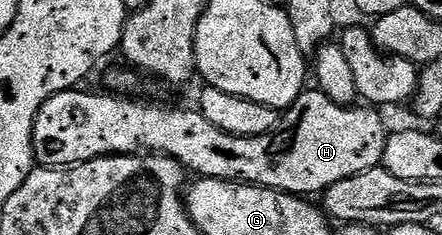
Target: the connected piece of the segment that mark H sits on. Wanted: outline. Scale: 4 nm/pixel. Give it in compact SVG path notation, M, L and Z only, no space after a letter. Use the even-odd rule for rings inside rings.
M74 87L68 89L65 93L57 93L54 97L49 97L47 103L43 103L43 107L33 124L33 160L38 166L68 167L70 165L78 165L84 161L90 161L96 157L111 157L114 155L164 155L166 157L173 157L180 165L185 166L190 174L197 173L193 175L201 179L217 177L221 181L243 181L251 185L262 185L265 189L277 189L281 193L296 193L298 195L313 195L309 193L317 193L317 195L321 195L335 183L339 183L339 179L347 179L351 175L359 175L368 169L378 168L381 165L383 151L385 150L387 128L385 129L385 121L377 114L380 112L376 108L361 107L365 109L357 109L358 107L346 107L339 103L331 103L331 99L327 99L327 95L323 95L321 90L316 87L301 92L299 99L295 99L295 103L284 110L283 116L273 132L267 135L259 135L258 137L227 135L223 131L219 131L219 127L207 123L205 116L196 108L164 109L161 105L148 105L145 101L132 101L134 98L129 95L106 95L104 92L101 92L102 94L80 93L81 91L80 88Z

